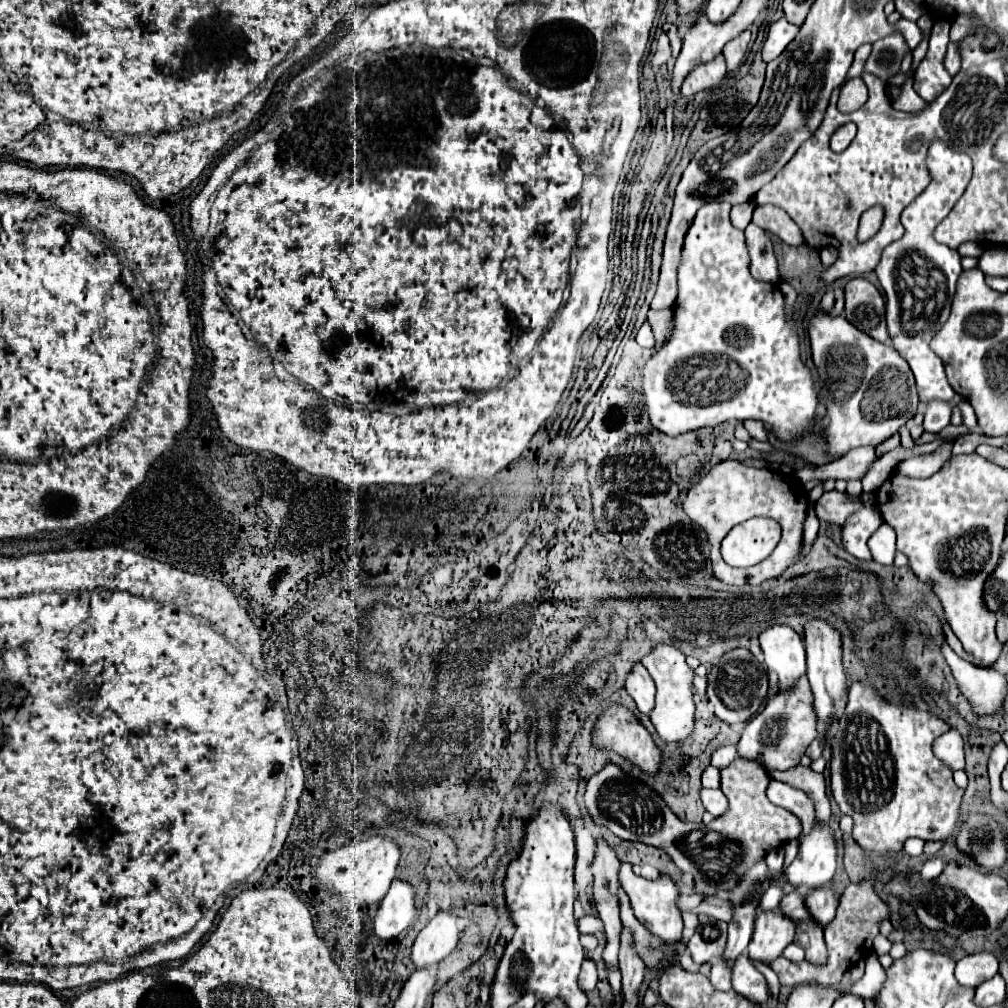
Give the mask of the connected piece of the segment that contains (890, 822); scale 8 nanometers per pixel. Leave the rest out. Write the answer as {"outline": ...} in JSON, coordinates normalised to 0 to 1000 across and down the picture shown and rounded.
{"outline":[[[845,677],[841,685],[839,704],[827,724],[829,726],[825,726],[823,734],[823,782],[835,808],[845,810],[847,813],[847,833],[861,845],[865,853],[877,853],[881,851],[881,845],[893,845],[897,841],[897,835],[905,829],[915,833],[935,833],[946,825],[956,784],[946,778],[944,764],[925,746],[927,734],[942,724],[937,714],[919,702],[889,698],[877,692],[867,681],[861,681],[859,677]]]}

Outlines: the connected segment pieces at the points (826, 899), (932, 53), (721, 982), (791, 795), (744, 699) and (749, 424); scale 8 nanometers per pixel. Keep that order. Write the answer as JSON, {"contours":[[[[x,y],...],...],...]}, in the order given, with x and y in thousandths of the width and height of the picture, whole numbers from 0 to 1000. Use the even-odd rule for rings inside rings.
{"contours":[[[[813,881],[812,885],[804,885],[798,889],[798,895],[806,913],[813,921],[817,921],[827,911],[831,901],[831,889],[827,887],[825,881]]],[[[937,20],[937,22],[927,24],[921,54],[913,62],[913,65],[907,73],[907,89],[919,101],[925,101],[927,97],[931,97],[944,81],[944,75],[938,71],[938,67],[935,63],[937,54],[938,54],[938,44],[942,42],[940,32],[942,32],[942,22]]],[[[712,952],[712,956],[706,958],[706,964],[704,964],[704,976],[712,982],[724,982],[724,960],[726,956],[716,956],[716,952]]],[[[766,774],[762,780],[762,792],[766,798],[780,802],[782,806],[786,806],[788,810],[794,812],[796,827],[804,825],[804,821],[808,817],[808,800],[806,800],[806,794],[796,784],[790,784],[780,776]]],[[[728,643],[720,647],[702,669],[702,694],[714,714],[722,718],[740,718],[756,700],[762,687],[760,665],[752,663],[752,655],[742,643]]],[[[738,417],[738,425],[742,427],[742,431],[746,433],[746,435],[750,435],[750,437],[762,437],[762,429],[760,429],[760,425],[758,425],[758,421],[756,419],[750,419],[750,417]]]]}

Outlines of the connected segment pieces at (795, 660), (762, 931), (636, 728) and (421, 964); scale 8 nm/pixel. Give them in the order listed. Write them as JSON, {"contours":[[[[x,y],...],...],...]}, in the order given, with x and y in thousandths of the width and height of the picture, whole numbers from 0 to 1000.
{"contours":[[[[768,619],[754,627],[754,641],[760,651],[760,663],[772,669],[774,683],[788,683],[790,673],[800,669],[800,647],[794,629],[790,629],[782,619]]],[[[764,903],[750,911],[748,929],[742,937],[744,952],[766,954],[788,933],[788,915],[780,913],[776,905]]],[[[607,698],[603,700],[591,714],[589,718],[589,728],[587,728],[587,738],[589,742],[597,744],[607,744],[615,748],[619,754],[625,754],[631,762],[635,762],[641,770],[653,770],[657,764],[657,744],[651,740],[647,734],[645,726],[637,720],[637,716],[619,700]]],[[[446,905],[433,907],[409,937],[409,956],[413,960],[427,960],[435,956],[452,940],[456,927],[458,925],[452,919],[452,909]]]]}

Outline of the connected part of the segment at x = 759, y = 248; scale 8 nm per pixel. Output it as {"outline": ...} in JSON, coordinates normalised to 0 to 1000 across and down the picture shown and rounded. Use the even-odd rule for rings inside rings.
{"outline":[[[742,222],[742,226],[738,228],[738,234],[740,234],[742,252],[744,252],[744,272],[746,272],[746,276],[750,276],[754,280],[770,282],[772,260],[770,260],[762,232],[756,226]]]}

